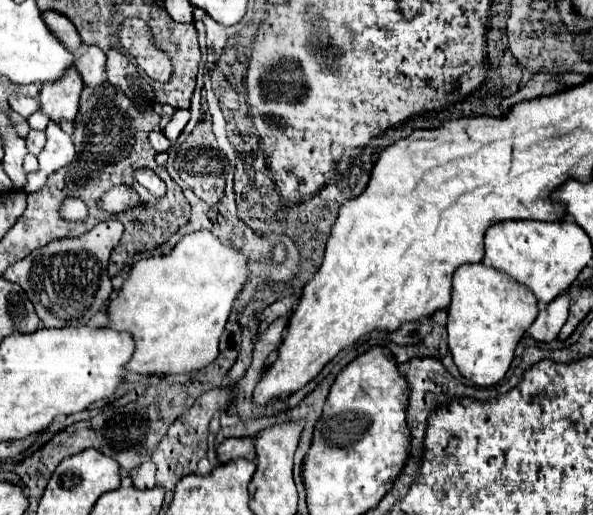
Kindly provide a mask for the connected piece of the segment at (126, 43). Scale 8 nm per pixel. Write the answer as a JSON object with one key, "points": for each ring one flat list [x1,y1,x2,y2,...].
{"points":[[130,17,124,19,118,27,118,41,122,49,132,55,140,69,146,71,148,77,164,83,172,77,172,59,166,51,162,51,146,21]]}

